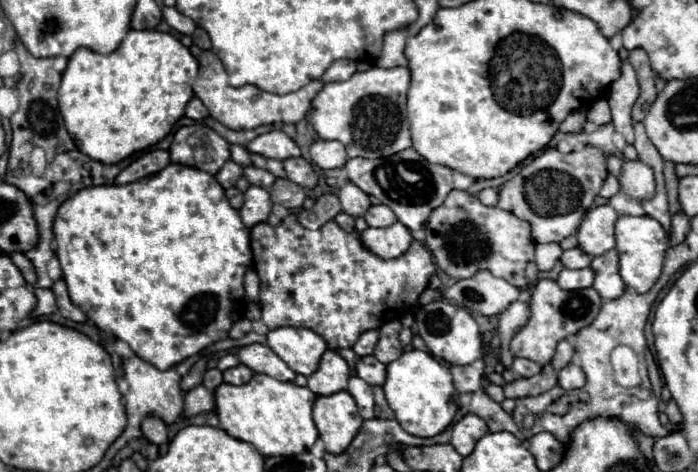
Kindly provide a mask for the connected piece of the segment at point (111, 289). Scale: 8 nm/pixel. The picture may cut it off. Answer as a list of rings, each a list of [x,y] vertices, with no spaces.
[[[169,164],[161,172],[149,176],[149,178],[145,176],[145,178],[141,178],[137,182],[131,182],[131,184],[123,184],[123,186],[111,184],[111,186],[83,188],[77,194],[73,194],[69,200],[65,200],[65,204],[61,204],[61,208],[57,212],[57,220],[53,224],[53,234],[55,234],[55,242],[57,242],[55,252],[57,252],[57,258],[61,262],[63,278],[67,282],[71,300],[103,332],[109,332],[111,336],[127,342],[137,356],[141,356],[145,362],[153,364],[159,370],[173,368],[175,364],[179,364],[181,360],[201,352],[209,344],[227,338],[229,328],[241,316],[239,308],[243,308],[243,296],[245,296],[243,276],[245,276],[245,270],[253,262],[253,254],[251,254],[251,246],[249,246],[249,228],[245,228],[245,224],[239,218],[239,212],[235,208],[231,208],[231,204],[227,202],[225,190],[219,186],[215,176],[209,174],[209,172],[203,172],[203,170],[193,168],[193,166]]]

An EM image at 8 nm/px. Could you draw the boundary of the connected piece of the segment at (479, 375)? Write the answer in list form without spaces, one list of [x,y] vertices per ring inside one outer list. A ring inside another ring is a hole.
[[[475,360],[473,364],[467,364],[467,366],[451,366],[451,376],[453,376],[455,388],[461,394],[463,392],[477,392],[483,384],[483,378],[485,378],[483,368],[485,368],[483,360]]]

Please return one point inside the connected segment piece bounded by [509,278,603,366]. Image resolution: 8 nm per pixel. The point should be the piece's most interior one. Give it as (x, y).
(555, 313)

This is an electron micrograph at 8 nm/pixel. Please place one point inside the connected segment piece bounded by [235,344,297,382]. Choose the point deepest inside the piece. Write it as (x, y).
(260, 358)

